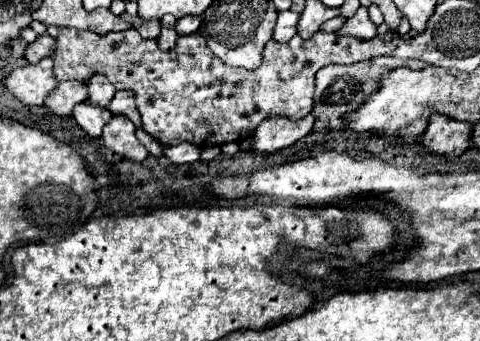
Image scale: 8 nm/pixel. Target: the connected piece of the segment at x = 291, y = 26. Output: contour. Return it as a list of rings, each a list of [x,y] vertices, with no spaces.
[[[293,10],[287,12],[279,12],[275,30],[273,30],[273,40],[277,42],[287,42],[293,38],[293,34],[297,34],[297,22],[299,22],[299,14]]]

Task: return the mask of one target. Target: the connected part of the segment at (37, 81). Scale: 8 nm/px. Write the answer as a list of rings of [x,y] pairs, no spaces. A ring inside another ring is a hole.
[[[45,58],[39,64],[15,68],[7,78],[7,90],[27,106],[45,106],[45,100],[57,88],[59,80],[53,74],[53,60]]]

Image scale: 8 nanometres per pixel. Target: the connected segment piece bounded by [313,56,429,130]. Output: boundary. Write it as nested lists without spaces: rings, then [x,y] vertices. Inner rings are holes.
[[[377,56],[371,60],[363,60],[357,64],[349,64],[349,66],[339,66],[339,64],[329,64],[325,68],[321,68],[317,72],[317,88],[315,88],[315,128],[313,130],[321,130],[321,128],[345,128],[345,120],[343,116],[347,112],[357,110],[359,106],[363,106],[363,102],[373,96],[381,84],[381,76],[397,70],[401,66],[407,66],[411,70],[423,70],[429,64],[423,60],[397,60],[395,56]]]

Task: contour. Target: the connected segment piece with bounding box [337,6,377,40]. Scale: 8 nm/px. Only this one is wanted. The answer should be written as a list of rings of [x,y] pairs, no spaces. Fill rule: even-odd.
[[[361,6],[357,10],[357,14],[351,16],[337,34],[339,36],[353,36],[353,38],[359,38],[359,40],[369,40],[369,38],[377,36],[377,26],[371,22],[367,8]]]

